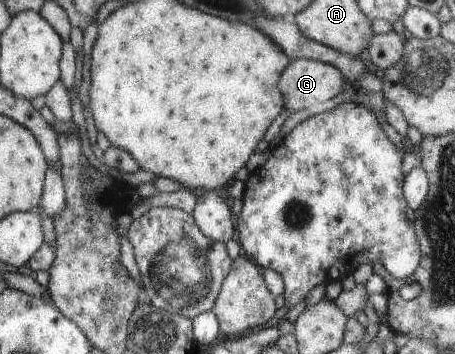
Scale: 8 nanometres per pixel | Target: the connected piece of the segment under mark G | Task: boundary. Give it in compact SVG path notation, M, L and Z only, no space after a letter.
M305 58L291 60L279 81L285 109L294 114L333 98L341 92L345 82L341 74L339 69L320 61Z

